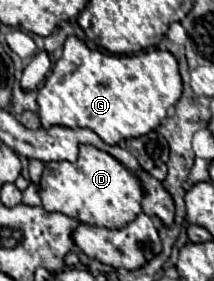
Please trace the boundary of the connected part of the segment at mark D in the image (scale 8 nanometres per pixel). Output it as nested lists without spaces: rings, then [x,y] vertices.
[[[83,144],[79,146],[79,158],[75,164],[65,160],[45,164],[39,196],[47,212],[61,212],[97,228],[123,228],[141,212],[143,190],[139,180],[119,160],[95,146]]]

